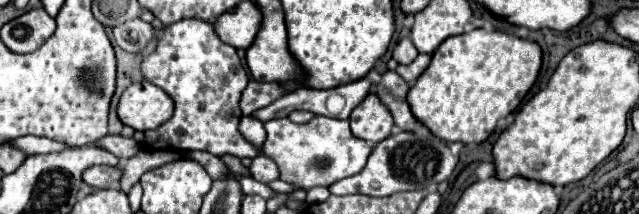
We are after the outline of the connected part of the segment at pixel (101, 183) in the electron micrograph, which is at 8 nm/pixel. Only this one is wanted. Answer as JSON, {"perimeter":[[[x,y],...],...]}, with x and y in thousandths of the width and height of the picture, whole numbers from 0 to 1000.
{"perimeter":[[[144,776],[131,794],[131,850],[150,888],[172,879],[188,841],[188,822],[191,822],[191,794],[175,776]]]}

